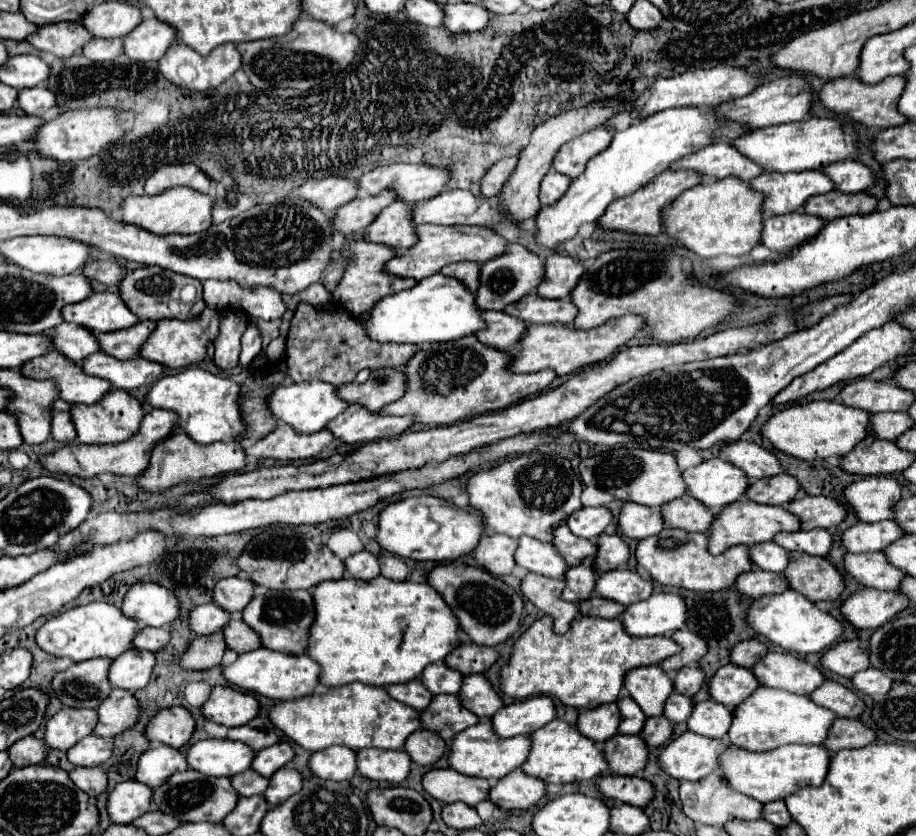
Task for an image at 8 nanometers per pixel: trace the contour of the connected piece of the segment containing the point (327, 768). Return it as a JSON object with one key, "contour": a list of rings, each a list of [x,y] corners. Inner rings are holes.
{"contour":[[[328,747],[310,755],[308,767],[314,777],[330,781],[350,781],[356,773],[356,753],[346,747]]]}

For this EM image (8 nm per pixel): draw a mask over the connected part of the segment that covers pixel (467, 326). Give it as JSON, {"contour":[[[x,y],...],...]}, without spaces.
{"contour":[[[436,273],[422,279],[416,287],[384,297],[374,309],[360,315],[366,321],[368,335],[374,341],[394,343],[434,343],[434,341],[456,341],[458,337],[474,335],[486,329],[486,321],[476,303],[476,293],[470,293],[456,277]]]}

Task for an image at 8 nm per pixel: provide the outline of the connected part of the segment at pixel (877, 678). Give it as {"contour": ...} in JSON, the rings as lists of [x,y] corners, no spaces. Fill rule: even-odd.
{"contour":[[[868,667],[864,671],[858,671],[852,677],[852,685],[856,691],[860,691],[864,695],[886,695],[892,687],[892,681],[882,671]]]}

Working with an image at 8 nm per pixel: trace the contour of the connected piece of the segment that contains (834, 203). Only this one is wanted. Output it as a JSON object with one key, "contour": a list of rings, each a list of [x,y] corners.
{"contour":[[[830,191],[824,195],[810,197],[806,201],[804,211],[816,217],[822,217],[826,221],[846,217],[846,215],[866,215],[874,213],[878,209],[878,199],[872,197],[870,193],[840,193],[840,191]]]}

